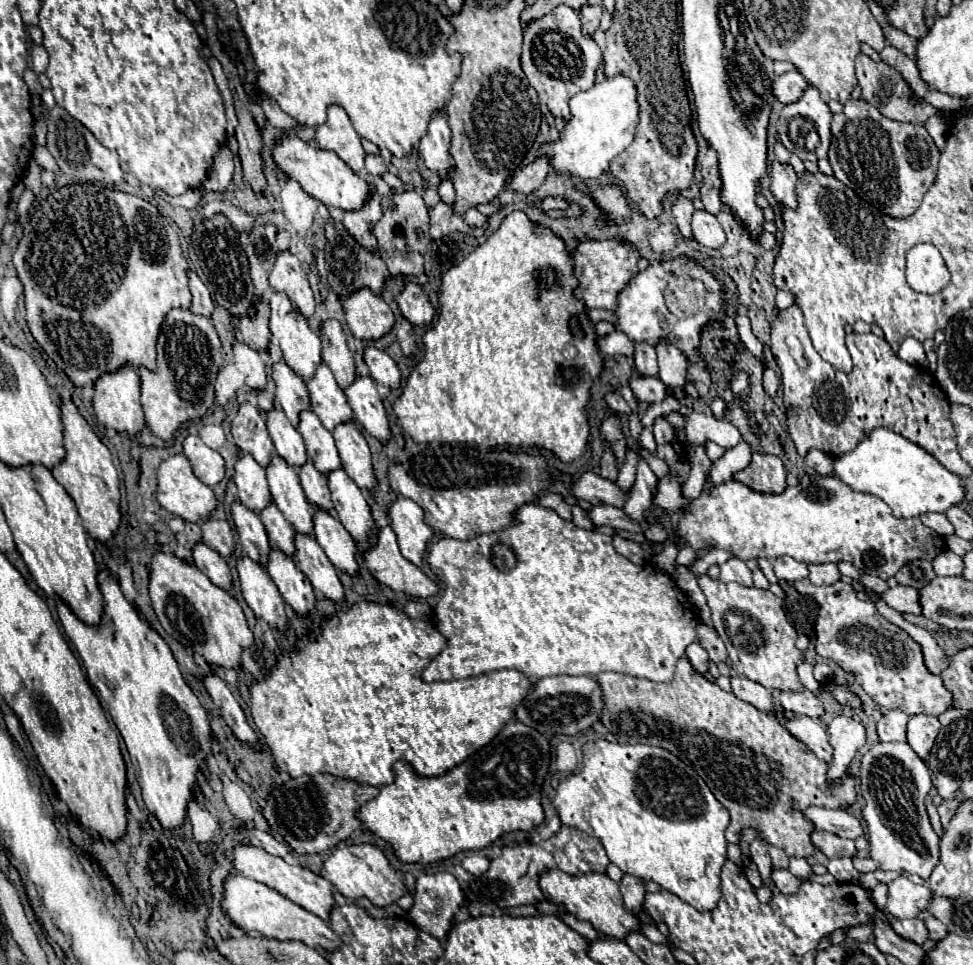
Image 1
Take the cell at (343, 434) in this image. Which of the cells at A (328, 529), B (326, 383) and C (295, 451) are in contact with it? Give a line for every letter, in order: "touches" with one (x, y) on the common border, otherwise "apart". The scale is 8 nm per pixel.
A: apart
B: touches (342, 424)
C: apart

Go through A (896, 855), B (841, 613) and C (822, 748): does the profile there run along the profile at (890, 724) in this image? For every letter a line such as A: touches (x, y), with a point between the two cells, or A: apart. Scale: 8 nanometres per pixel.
A: touches (892, 741)
B: touches (898, 708)
C: apart

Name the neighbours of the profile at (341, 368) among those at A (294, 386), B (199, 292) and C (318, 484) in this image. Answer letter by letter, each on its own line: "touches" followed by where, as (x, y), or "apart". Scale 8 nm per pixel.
A: apart
B: apart
C: apart

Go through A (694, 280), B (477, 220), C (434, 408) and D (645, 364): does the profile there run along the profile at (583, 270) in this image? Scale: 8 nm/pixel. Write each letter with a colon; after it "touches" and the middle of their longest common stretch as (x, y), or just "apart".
A: touches (623, 289)
B: apart
C: touches (576, 281)
D: apart

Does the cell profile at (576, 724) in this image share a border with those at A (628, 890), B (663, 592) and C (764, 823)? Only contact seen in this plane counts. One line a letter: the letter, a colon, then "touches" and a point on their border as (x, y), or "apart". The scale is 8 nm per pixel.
A: apart
B: touches (565, 674)
C: touches (602, 696)

